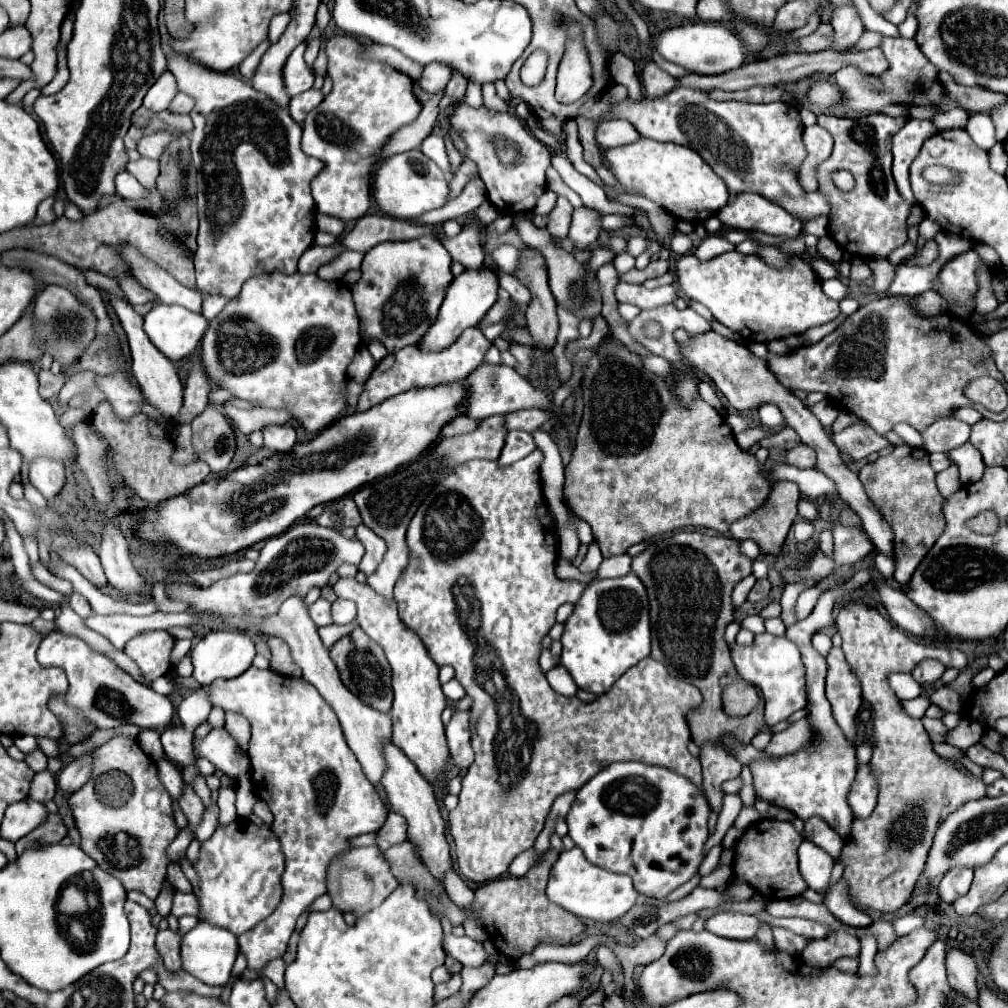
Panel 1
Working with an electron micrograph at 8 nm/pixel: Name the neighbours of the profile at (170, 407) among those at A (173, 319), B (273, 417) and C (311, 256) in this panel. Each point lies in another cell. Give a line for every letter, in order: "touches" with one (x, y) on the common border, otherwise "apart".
A: touches (154, 344)
B: apart
C: apart

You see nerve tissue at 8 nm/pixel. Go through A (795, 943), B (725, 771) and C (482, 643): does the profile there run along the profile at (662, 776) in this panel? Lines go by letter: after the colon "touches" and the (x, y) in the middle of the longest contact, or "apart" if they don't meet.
A: apart
B: touches (706, 799)
C: touches (648, 764)

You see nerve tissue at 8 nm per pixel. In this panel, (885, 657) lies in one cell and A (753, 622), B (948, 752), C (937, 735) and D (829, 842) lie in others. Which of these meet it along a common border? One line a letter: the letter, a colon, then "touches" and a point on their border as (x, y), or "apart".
A: apart
B: touches (939, 755)
C: touches (926, 731)
D: touches (842, 849)

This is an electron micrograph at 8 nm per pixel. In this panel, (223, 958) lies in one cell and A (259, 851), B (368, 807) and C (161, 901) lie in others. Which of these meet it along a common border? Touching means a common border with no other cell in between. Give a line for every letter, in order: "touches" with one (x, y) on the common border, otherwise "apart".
A: touches (219, 926)
B: touches (238, 943)
C: apart

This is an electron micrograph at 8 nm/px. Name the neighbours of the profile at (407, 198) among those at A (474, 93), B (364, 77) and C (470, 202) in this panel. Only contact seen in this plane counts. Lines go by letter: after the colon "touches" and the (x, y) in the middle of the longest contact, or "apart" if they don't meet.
A: apart
B: touches (370, 182)
C: touches (429, 210)

